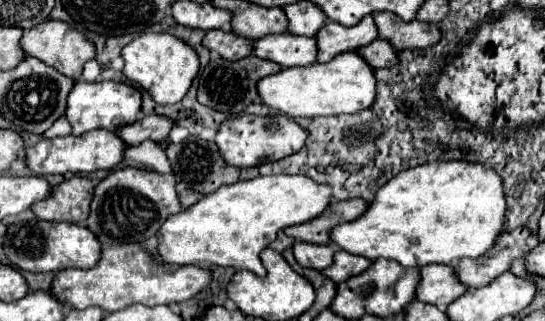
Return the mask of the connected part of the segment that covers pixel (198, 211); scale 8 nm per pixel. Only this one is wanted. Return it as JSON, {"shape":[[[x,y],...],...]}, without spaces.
{"shape":[[[261,176],[247,182],[237,182],[233,186],[223,186],[215,194],[203,196],[197,204],[193,204],[187,210],[181,210],[175,216],[169,216],[167,222],[161,226],[163,238],[157,246],[157,256],[163,262],[183,266],[183,264],[197,264],[197,266],[233,266],[237,270],[251,270],[257,276],[265,276],[267,270],[261,262],[261,252],[277,238],[277,232],[293,226],[309,222],[325,212],[325,208],[331,204],[331,186],[319,184],[311,180],[309,176]]]}

